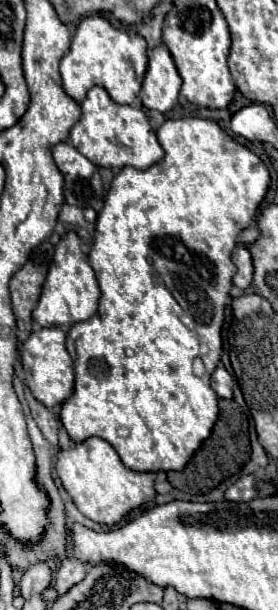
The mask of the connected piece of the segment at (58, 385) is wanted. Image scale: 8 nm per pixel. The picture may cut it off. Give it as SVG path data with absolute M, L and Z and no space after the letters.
M59 327L35 329L29 335L29 339L23 343L21 359L23 359L27 387L31 389L33 397L43 407L53 409L57 405L63 405L73 395L75 369L73 369L73 359L69 357L69 353L65 349L65 331L63 329L59 329Z

